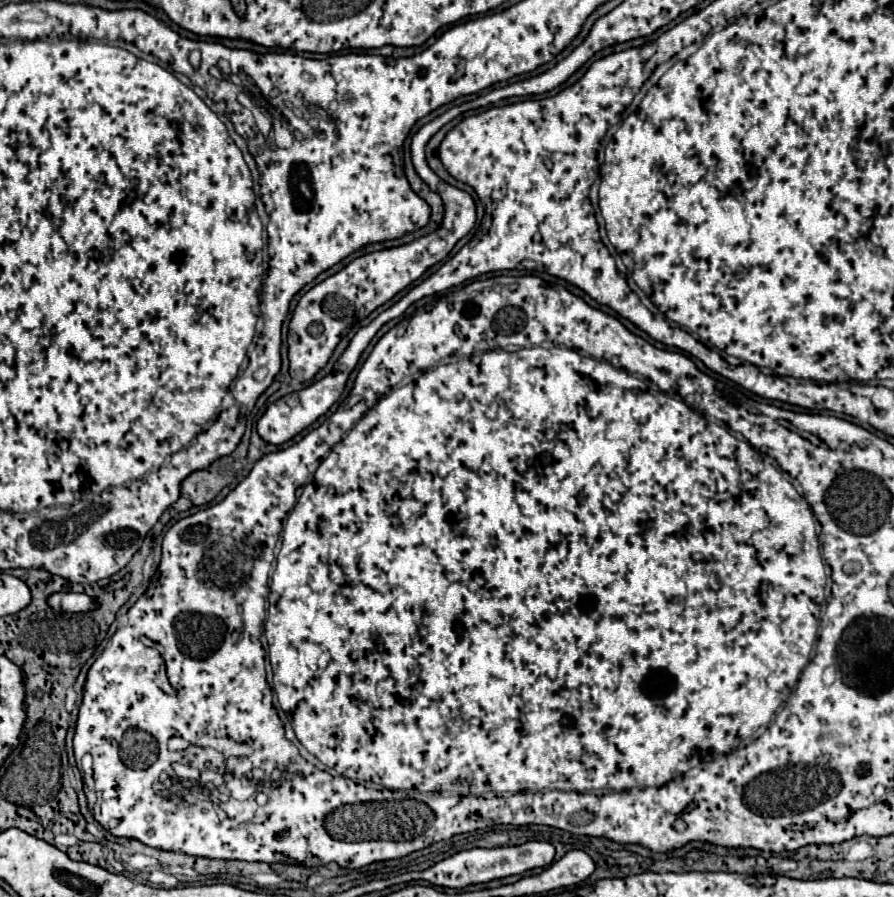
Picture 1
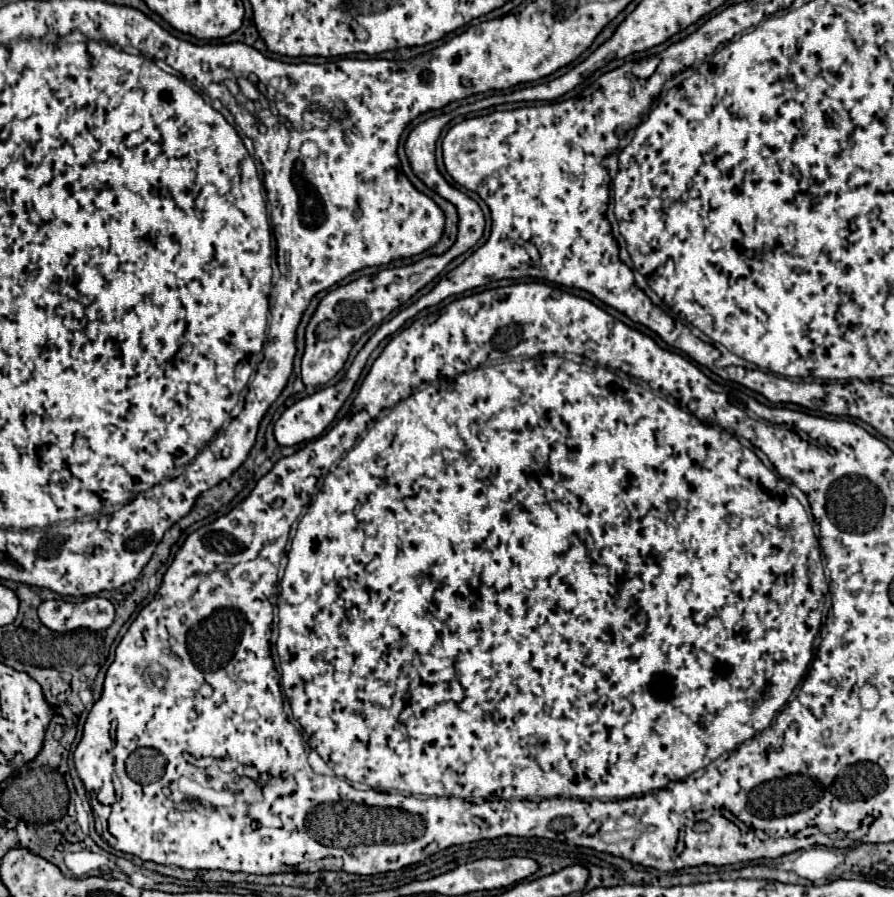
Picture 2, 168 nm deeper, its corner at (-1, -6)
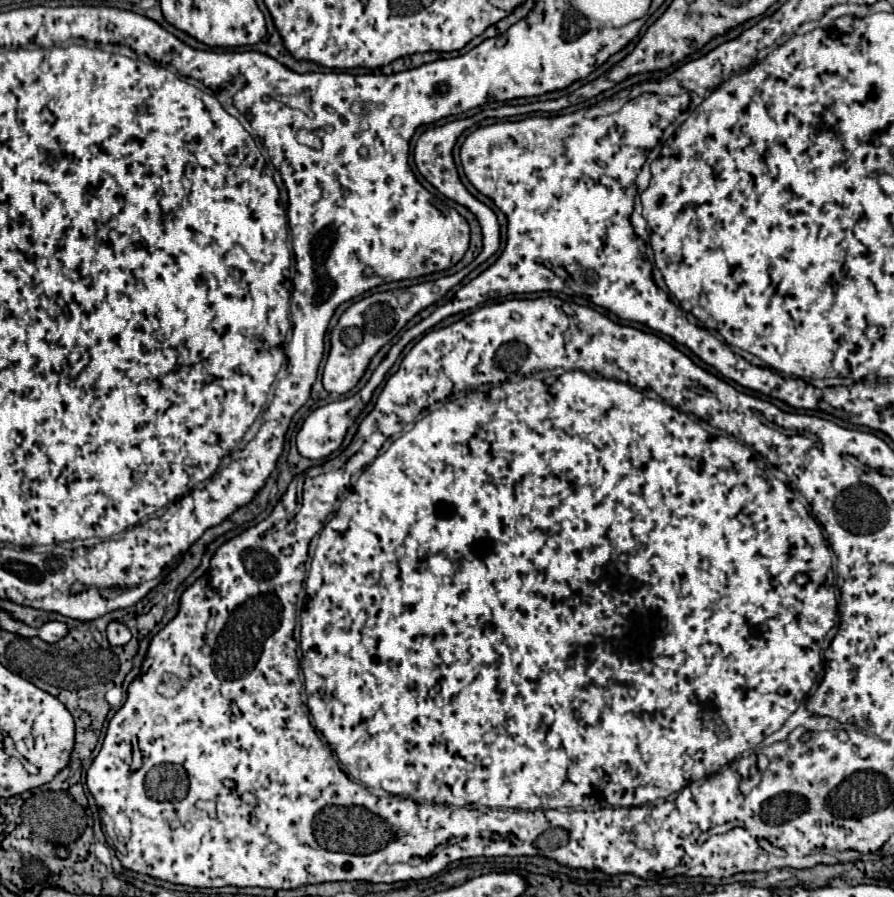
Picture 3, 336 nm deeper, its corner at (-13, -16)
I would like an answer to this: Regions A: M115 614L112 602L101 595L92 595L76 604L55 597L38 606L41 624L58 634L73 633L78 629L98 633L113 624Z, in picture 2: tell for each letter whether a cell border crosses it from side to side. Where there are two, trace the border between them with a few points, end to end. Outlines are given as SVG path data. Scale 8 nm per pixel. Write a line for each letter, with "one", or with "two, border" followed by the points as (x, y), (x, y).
A: one

